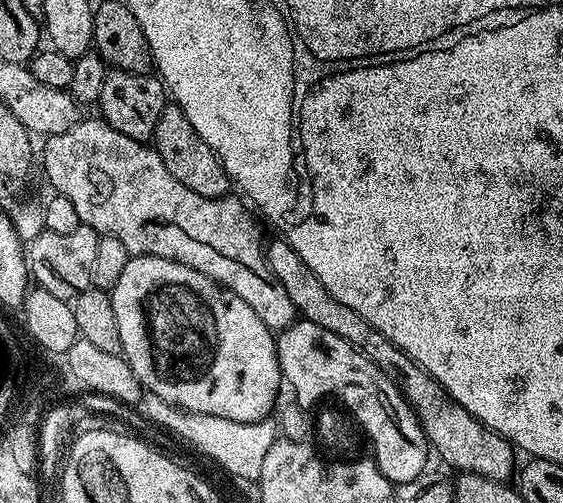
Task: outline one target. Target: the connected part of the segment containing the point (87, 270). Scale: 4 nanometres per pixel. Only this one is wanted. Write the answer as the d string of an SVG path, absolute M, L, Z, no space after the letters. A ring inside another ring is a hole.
M89 226L75 228L75 232L60 233L41 230L28 239L26 261L32 281L56 298L72 300L93 286L91 272L95 268L95 251L99 249L99 235Z

